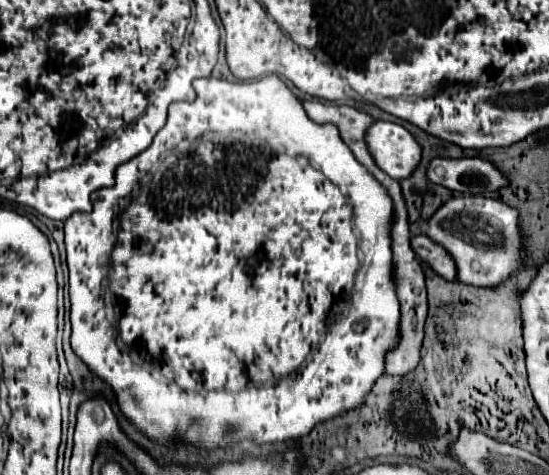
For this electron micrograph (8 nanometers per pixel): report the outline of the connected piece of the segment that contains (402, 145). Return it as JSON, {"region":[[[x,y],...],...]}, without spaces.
{"region":[[[374,122],[366,130],[366,146],[378,168],[396,180],[408,178],[420,162],[420,146],[400,124]]]}

